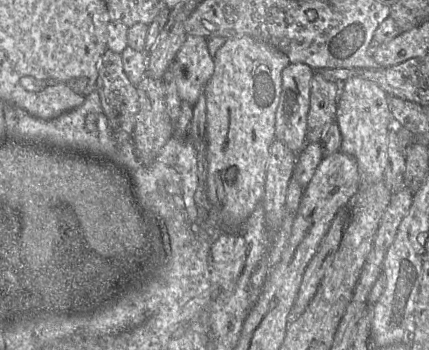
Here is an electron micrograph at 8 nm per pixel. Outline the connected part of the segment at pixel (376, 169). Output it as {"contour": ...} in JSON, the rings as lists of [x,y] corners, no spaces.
{"contour":[[[354,75],[340,85],[336,118],[341,134],[341,151],[353,156],[361,184],[384,180],[387,167],[387,138],[393,120],[387,93],[376,83]]]}

